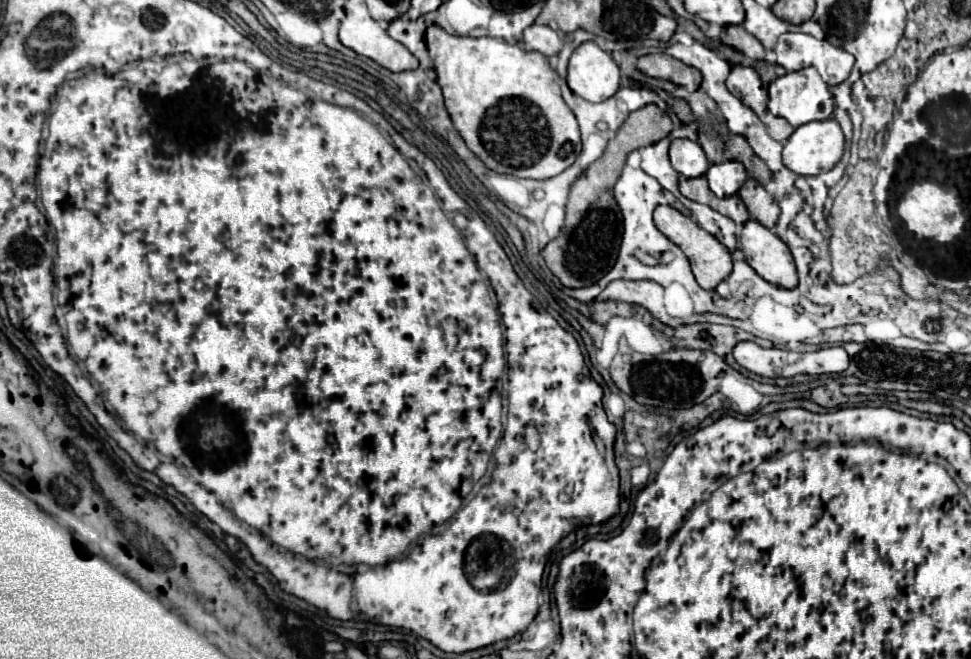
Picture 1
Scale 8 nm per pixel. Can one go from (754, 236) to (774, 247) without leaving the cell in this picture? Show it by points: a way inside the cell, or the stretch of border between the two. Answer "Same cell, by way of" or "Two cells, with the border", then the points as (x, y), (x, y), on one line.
Same cell, by way of (767, 238)

